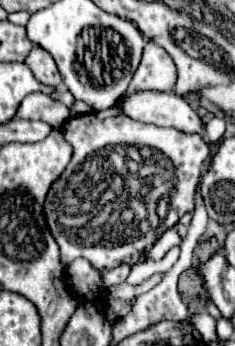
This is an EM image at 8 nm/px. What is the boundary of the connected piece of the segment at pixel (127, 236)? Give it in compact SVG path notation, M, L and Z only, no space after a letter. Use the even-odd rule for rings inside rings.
M96 115L70 117L62 131L74 153L44 199L44 217L60 247L60 261L64 267L78 257L88 259L92 267L100 271L118 267L120 263L138 263L144 251L150 249L168 227L178 223L180 215L194 209L194 189L208 157L208 145L200 135L138 123L126 115L102 121ZM116 145L150 147L156 151L156 159L150 159L150 179L142 179L142 191L146 191L146 195L138 199L130 197L124 207L118 201L104 203L102 199L110 177L110 167L106 165L108 153L104 155L104 149L114 149ZM162 197L168 197L166 215L158 213L158 201Z

